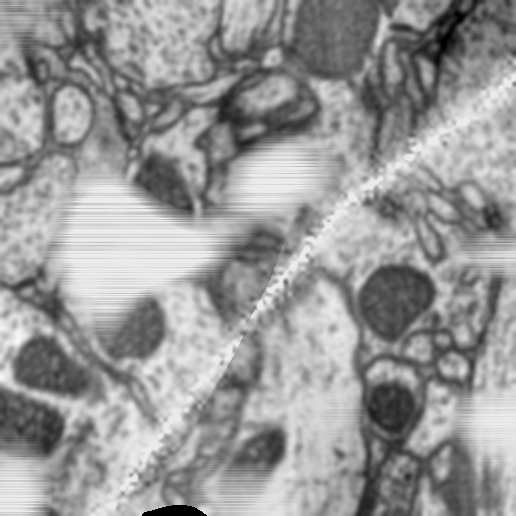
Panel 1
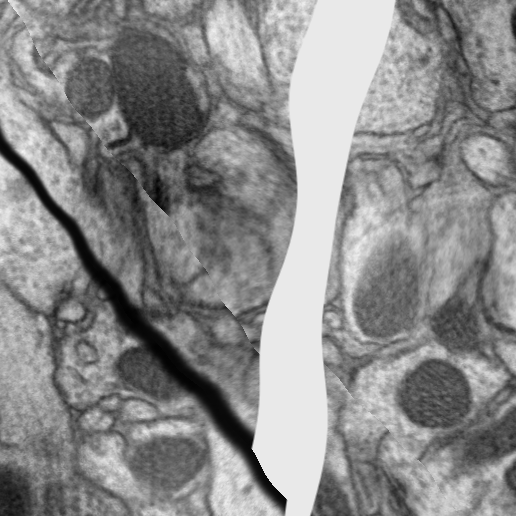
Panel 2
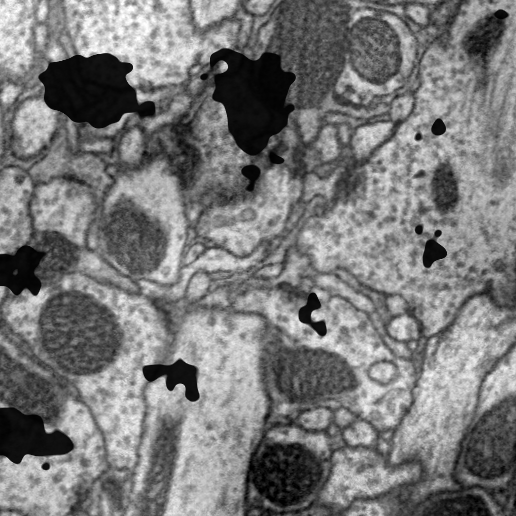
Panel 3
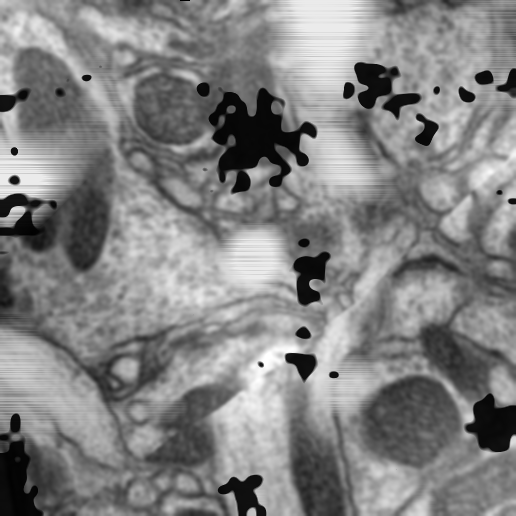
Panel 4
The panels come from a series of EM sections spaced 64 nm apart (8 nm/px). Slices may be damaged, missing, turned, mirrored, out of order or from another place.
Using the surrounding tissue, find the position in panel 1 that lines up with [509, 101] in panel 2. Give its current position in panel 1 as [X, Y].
[39, 33]

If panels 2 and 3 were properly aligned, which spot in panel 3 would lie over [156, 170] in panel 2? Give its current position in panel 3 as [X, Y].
[307, 136]

